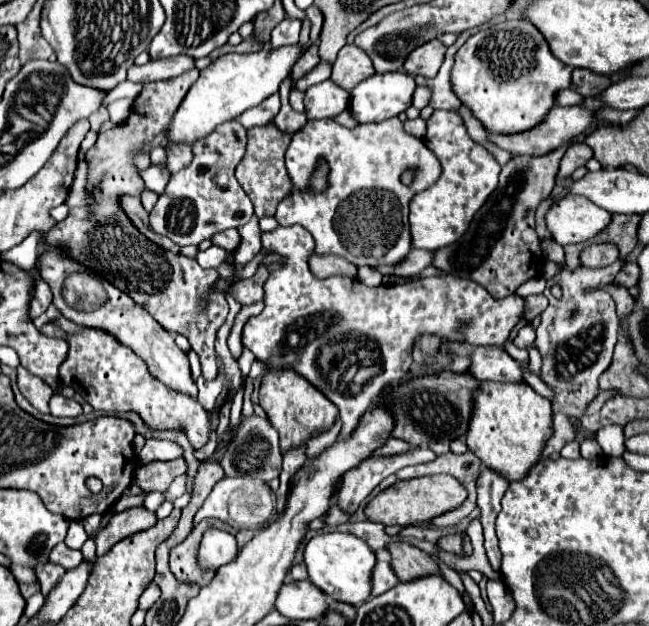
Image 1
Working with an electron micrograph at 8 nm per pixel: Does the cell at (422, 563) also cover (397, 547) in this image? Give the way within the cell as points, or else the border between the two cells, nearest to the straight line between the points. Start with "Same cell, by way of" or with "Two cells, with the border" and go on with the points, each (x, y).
Same cell, by way of (410, 553)

